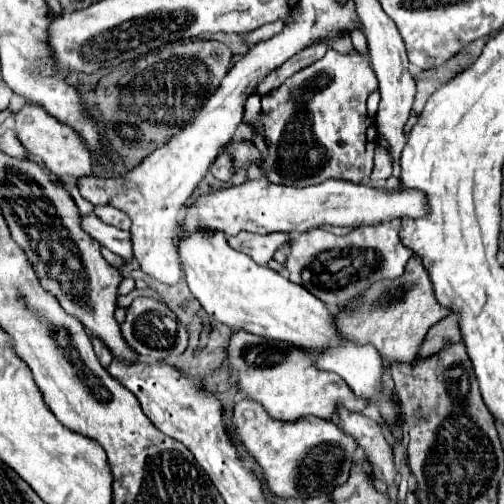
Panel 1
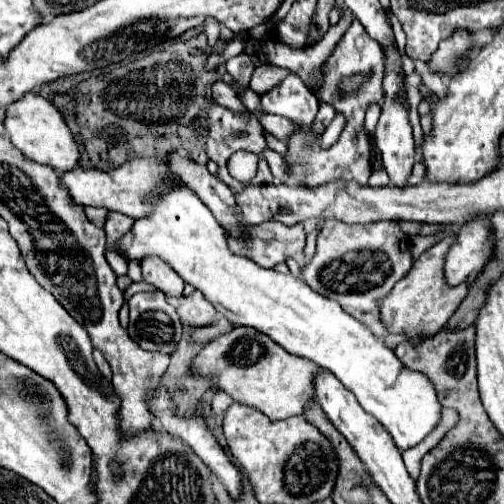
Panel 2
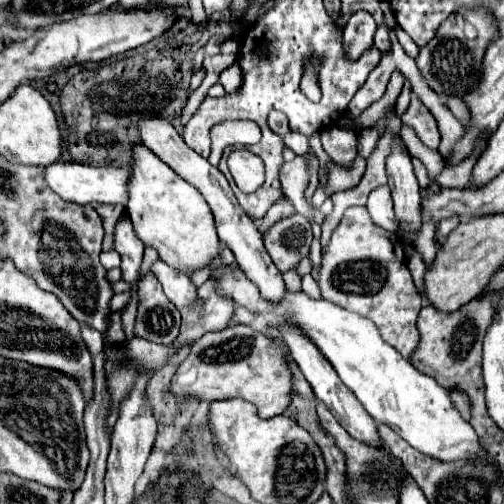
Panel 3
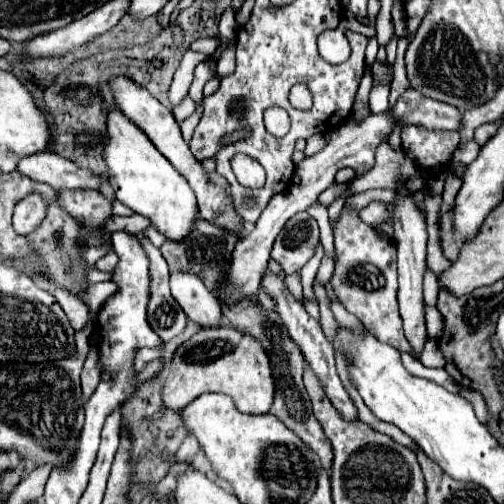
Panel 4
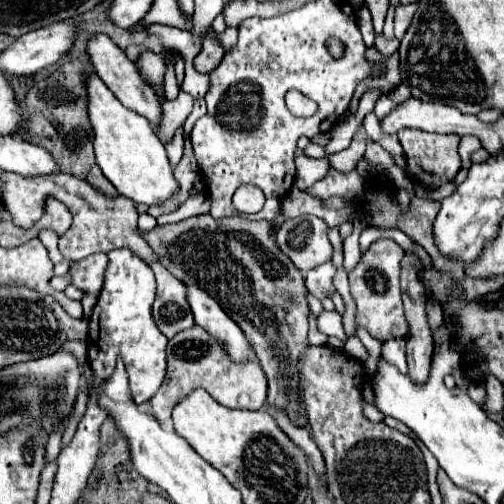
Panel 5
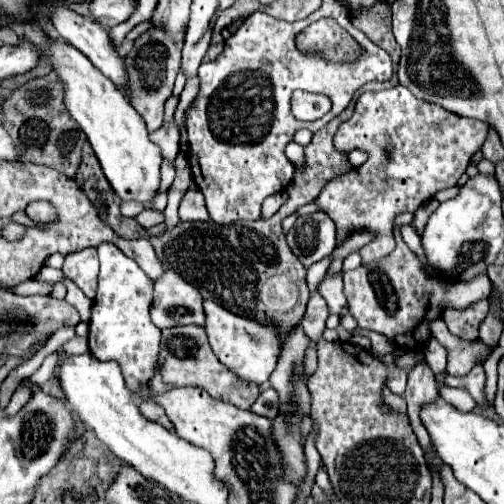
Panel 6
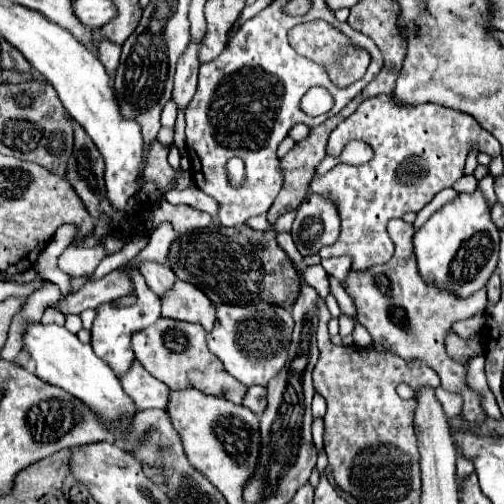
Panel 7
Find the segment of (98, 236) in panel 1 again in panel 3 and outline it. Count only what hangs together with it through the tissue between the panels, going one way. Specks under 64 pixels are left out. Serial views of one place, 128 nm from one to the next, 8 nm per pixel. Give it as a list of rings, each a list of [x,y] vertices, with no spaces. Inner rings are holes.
[[[136,146],[132,178],[128,182],[128,216],[134,232],[144,246],[158,252],[158,258],[168,266],[192,276],[196,270],[210,268],[212,260],[220,254],[220,238],[216,236],[214,216],[196,188],[180,180],[176,172],[156,158],[148,148]],[[232,264],[210,268],[210,276],[216,280],[216,292],[220,296],[230,298],[236,306],[244,306],[250,312],[264,316],[266,326],[272,332],[280,334],[280,326],[284,322],[300,328],[302,334],[308,336],[308,340],[312,340],[312,344],[316,344],[322,356],[332,364],[340,380],[354,392],[364,410],[376,422],[390,426],[418,452],[434,456],[442,462],[458,460],[464,454],[470,458],[484,456],[474,428],[460,418],[448,392],[434,378],[416,370],[396,348],[386,344],[380,338],[378,328],[368,318],[352,314],[324,298],[314,300],[302,290],[286,290],[286,296],[278,304],[272,304],[264,300],[260,290],[256,290],[256,284],[248,280],[248,276],[244,276],[238,266]]]

